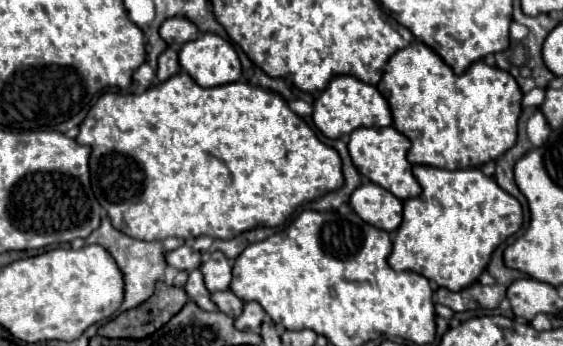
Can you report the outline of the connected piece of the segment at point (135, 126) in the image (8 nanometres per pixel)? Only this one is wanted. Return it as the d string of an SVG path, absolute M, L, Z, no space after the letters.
M184 71L176 73L164 83L158 83L144 93L104 93L96 105L88 111L86 119L80 125L80 133L76 137L80 145L88 145L92 149L90 153L90 179L92 179L92 191L98 199L98 203L106 209L112 225L122 231L128 237L142 239L142 241L164 241L168 237L180 237L190 239L198 235L208 235L214 239L232 239L244 231L250 231L254 227L278 227L282 225L302 203L308 203L316 197L326 195L326 191L334 191L342 187L342 165L338 159L338 153L324 145L316 133L294 113L288 109L286 101L270 91L264 91L260 87L250 87L246 83L226 83L218 87L204 89L196 85L190 75Z

